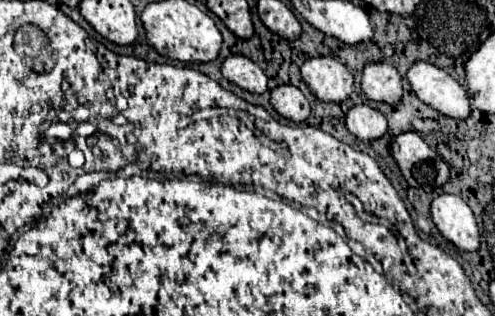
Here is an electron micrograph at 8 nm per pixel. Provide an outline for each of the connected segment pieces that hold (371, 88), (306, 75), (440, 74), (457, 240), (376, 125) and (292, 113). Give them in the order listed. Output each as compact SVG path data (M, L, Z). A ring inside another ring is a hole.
M385 61L369 63L361 73L361 91L371 101L385 101L389 105L395 105L403 95L401 75L393 65Z
M313 57L301 65L301 77L321 101L341 103L353 93L351 71L333 57Z
M417 61L407 69L407 81L415 95L453 119L465 119L471 113L471 101L467 89L459 85L447 71L427 63Z
M441 193L431 201L431 219L439 233L463 251L479 249L479 229L473 211L459 195Z
M353 105L345 115L345 125L349 133L369 143L387 133L387 119L369 105Z
M279 85L271 89L271 105L279 115L291 121L305 121L311 111L307 97L293 85Z

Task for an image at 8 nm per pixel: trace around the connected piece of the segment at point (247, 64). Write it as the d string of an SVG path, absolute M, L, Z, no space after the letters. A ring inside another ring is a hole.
M229 55L221 65L221 73L225 79L251 93L267 91L265 73L259 69L259 65L255 65L245 55Z

